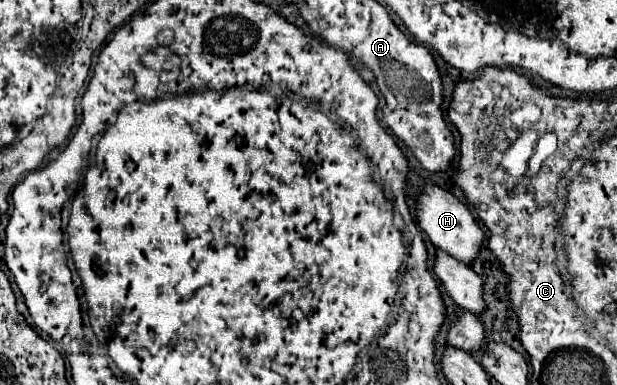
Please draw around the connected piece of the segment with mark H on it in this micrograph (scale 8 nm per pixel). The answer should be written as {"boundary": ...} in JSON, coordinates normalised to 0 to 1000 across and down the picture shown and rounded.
{"boundary":[[[695,478],[695,483],[689,483],[686,504],[679,504],[679,514],[676,514],[676,566],[679,566],[682,597],[695,613],[695,623],[712,649],[724,655],[728,665],[734,665],[737,675],[744,675],[757,691],[767,686],[767,675],[773,670],[773,660],[786,629],[786,603],[747,519],[741,519],[731,499]]]}

